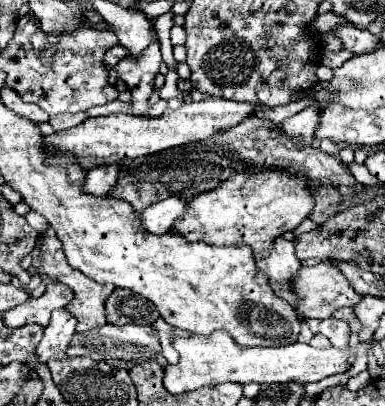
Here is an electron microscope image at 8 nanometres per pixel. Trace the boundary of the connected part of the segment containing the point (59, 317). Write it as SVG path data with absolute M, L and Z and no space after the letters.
M59 308L53 310L51 314L51 322L45 328L43 340L39 342L37 348L37 362L39 364L47 364L49 358L65 358L65 348L71 342L71 336L77 328L77 318L67 312L67 308Z

